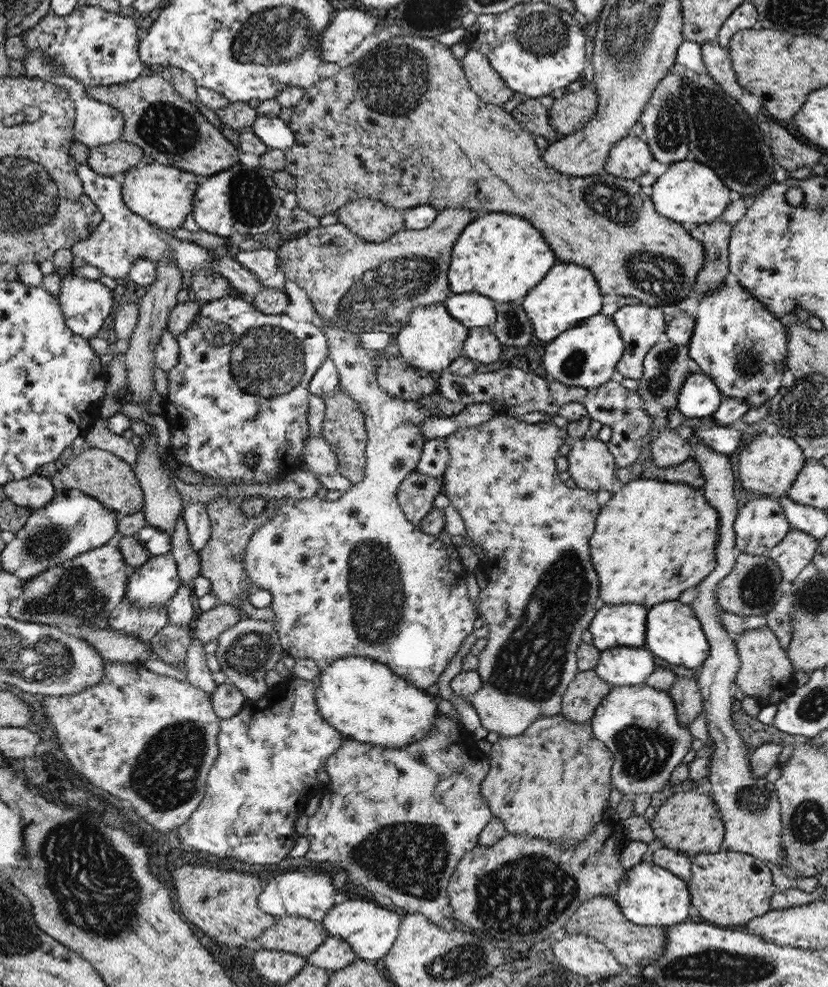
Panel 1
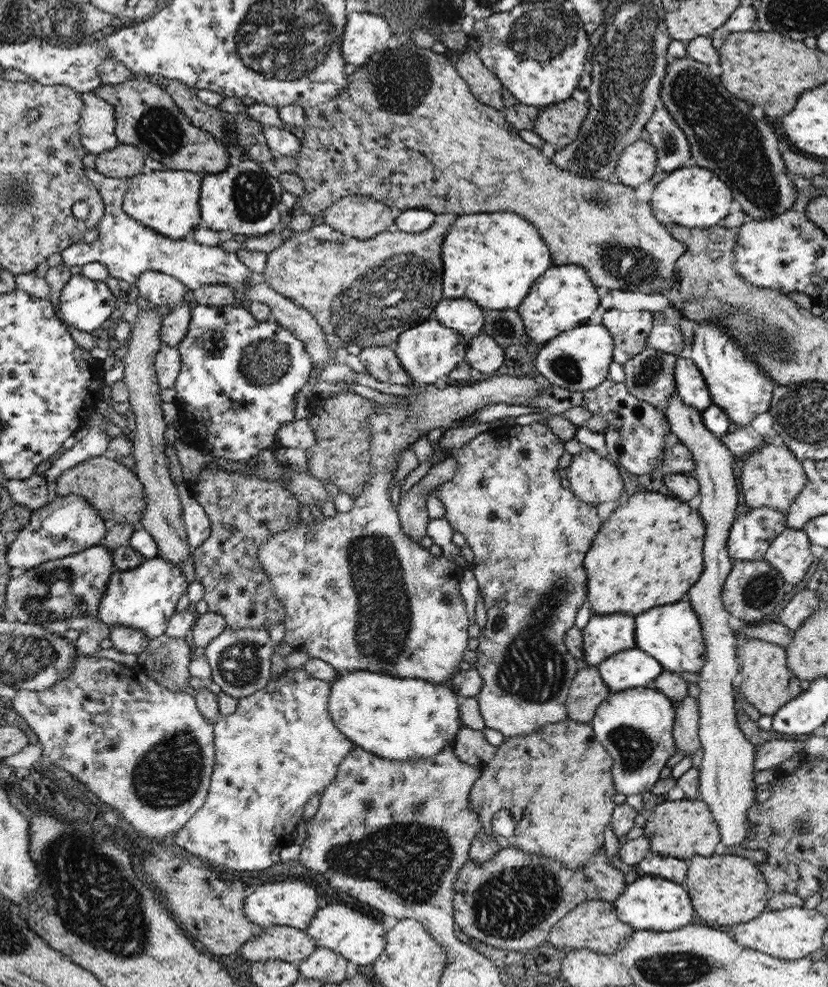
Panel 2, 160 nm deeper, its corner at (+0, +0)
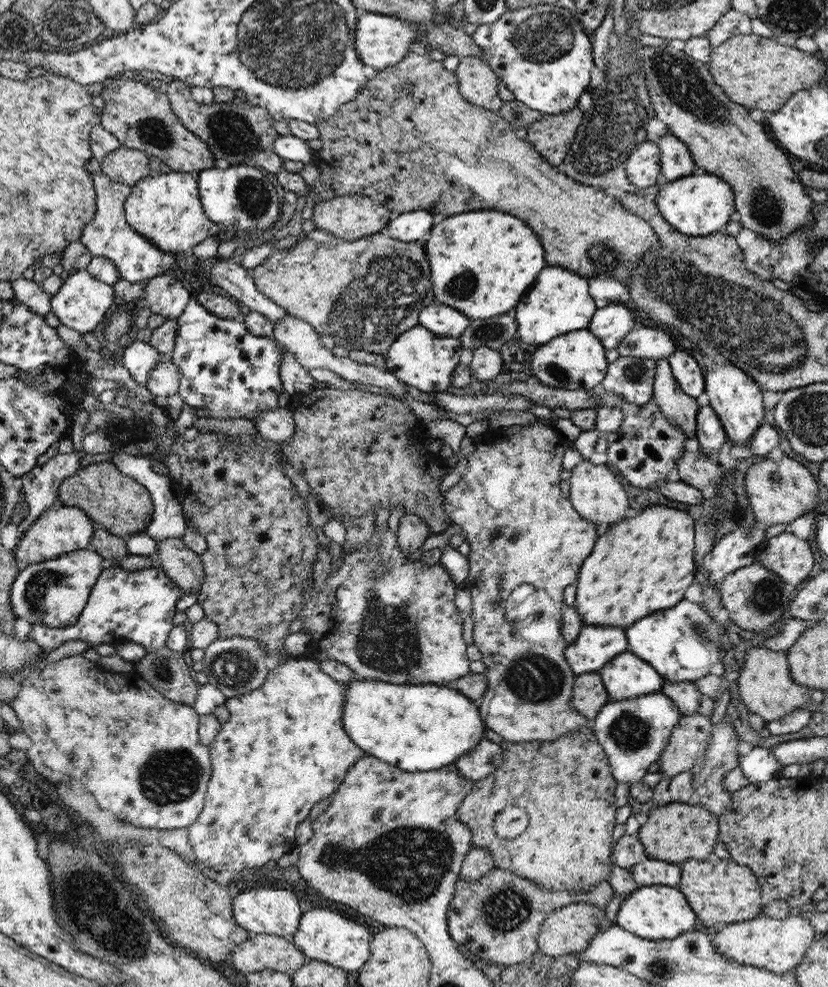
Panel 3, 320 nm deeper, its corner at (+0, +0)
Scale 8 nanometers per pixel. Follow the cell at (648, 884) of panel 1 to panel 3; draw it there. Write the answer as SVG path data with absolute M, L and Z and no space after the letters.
M664 885L639 886L624 898L616 915L616 925L628 932L636 933L646 940L672 940L677 936L690 932L696 926L696 914L692 912L685 893L678 887Z

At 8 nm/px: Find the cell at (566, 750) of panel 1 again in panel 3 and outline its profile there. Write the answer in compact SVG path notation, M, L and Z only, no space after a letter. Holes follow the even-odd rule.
M588 727L550 742L535 740L513 743L503 751L500 768L486 778L474 782L473 790L460 804L458 817L472 829L472 846L487 848L491 852L495 868L509 868L518 876L536 880L537 884L545 886L546 890L592 892L598 884L609 880L612 870L610 848L616 824L616 778L613 772L610 772L610 766L608 753L597 740L596 734ZM512 806L526 809L528 824L521 835L505 839L496 832L494 819L503 808Z

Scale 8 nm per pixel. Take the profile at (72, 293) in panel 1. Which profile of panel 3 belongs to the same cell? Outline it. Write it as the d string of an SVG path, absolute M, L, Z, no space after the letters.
M78 269L71 272L67 280L64 280L60 290L51 295L51 311L58 317L61 324L76 330L81 334L94 330L106 316L108 308L114 302L114 289L112 285L97 280L90 276L86 269Z

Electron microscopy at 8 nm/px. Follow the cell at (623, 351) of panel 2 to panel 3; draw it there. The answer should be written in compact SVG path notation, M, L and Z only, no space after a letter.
M614 303L598 308L588 329L600 337L605 350L612 350L616 349L626 334L638 325L640 324L637 314L632 307Z

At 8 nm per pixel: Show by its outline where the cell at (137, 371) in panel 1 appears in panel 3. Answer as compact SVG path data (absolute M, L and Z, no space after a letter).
M165 538L157 541L157 552L161 566L167 575L183 590L183 593L199 594L204 578L204 557L192 552L181 539Z

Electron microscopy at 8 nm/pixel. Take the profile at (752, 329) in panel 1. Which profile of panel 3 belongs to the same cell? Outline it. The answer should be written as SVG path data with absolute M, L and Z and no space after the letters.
M731 362L717 364L712 369L707 368L706 384L709 405L725 428L727 438L733 446L746 447L753 434L766 422L762 388L749 373Z

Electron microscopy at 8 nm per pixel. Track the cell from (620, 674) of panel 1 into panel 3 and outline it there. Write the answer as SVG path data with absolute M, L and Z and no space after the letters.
M629 651L605 664L600 673L612 701L659 692L664 686L664 679L657 669Z

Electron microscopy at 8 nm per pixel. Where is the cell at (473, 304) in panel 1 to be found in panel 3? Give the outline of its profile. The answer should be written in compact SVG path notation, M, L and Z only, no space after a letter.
M435 302L420 312L419 324L440 337L459 338L468 328L471 319L455 308Z

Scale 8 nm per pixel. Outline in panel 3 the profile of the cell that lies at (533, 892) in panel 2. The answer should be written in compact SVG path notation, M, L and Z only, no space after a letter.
M493 867L478 880L457 880L456 895L448 910L448 927L453 940L464 944L476 958L492 964L496 962L512 966L528 960L534 952L538 952L542 924L557 908L577 902L598 906L602 904L602 908L606 908L606 904L614 901L615 892L608 880L598 884L592 892L546 890L536 880L518 876L509 868Z

